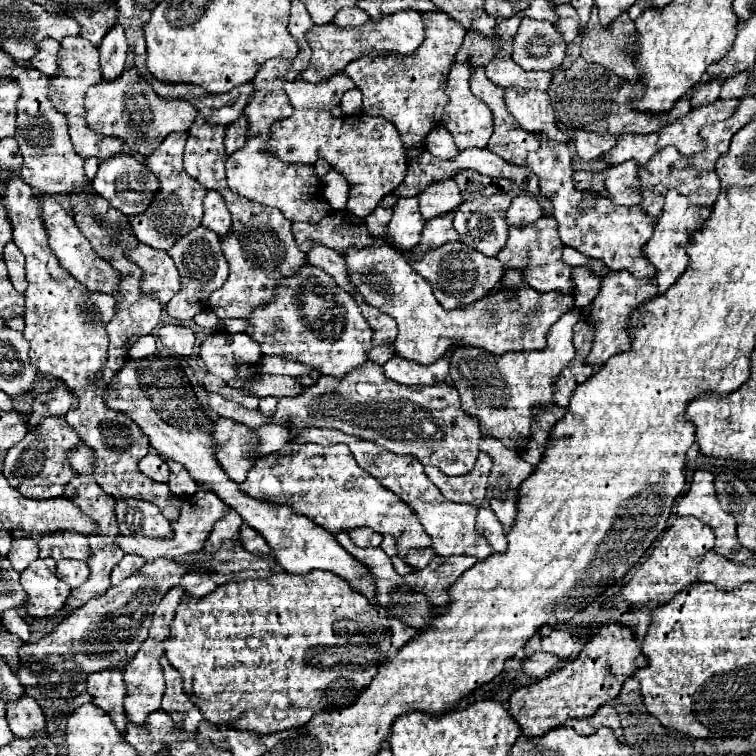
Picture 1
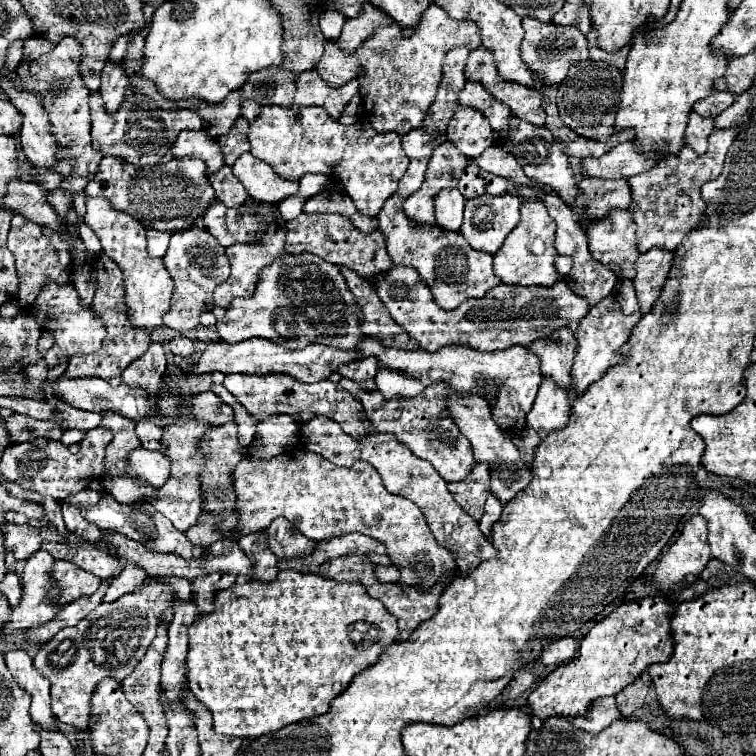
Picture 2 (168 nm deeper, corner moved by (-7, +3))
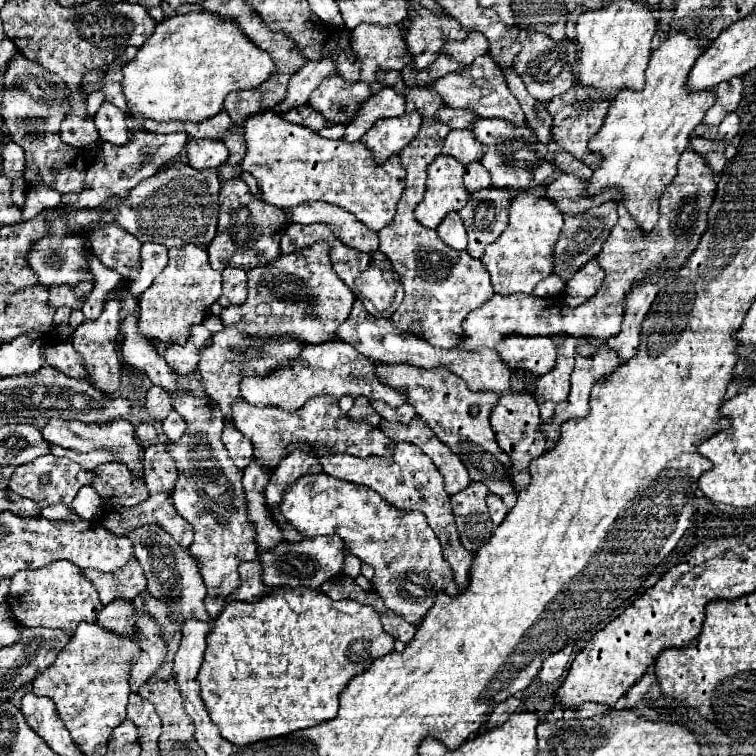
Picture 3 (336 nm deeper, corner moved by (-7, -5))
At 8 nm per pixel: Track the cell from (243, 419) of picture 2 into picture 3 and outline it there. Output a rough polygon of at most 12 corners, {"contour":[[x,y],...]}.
{"contour":[[224,421],[222,443],[236,467],[244,469],[254,445]]}

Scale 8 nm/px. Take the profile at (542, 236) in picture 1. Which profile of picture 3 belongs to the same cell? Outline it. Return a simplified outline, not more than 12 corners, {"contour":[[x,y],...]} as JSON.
{"contour":[[516,195],[482,263],[494,293],[532,293],[554,269],[562,215]]}

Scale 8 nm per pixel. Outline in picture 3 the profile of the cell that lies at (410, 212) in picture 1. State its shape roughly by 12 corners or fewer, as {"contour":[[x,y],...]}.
{"contour":[[438,155],[416,219],[430,229],[468,201],[464,165]]}

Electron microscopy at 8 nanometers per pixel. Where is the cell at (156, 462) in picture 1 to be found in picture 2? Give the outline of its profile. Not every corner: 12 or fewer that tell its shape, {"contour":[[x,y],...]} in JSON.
{"contour":[[138,447],[128,455],[126,473],[160,489],[170,461],[160,451]]}

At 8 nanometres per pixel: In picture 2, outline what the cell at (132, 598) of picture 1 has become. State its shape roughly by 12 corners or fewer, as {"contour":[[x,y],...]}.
{"contour":[[172,587],[100,603],[34,657],[54,715],[78,731],[104,677],[122,681]]}

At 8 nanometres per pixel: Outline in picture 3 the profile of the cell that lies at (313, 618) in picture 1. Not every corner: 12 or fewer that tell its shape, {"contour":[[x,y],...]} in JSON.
{"contour":[[230,601],[198,683],[234,745],[334,719],[394,651],[374,607]]}

